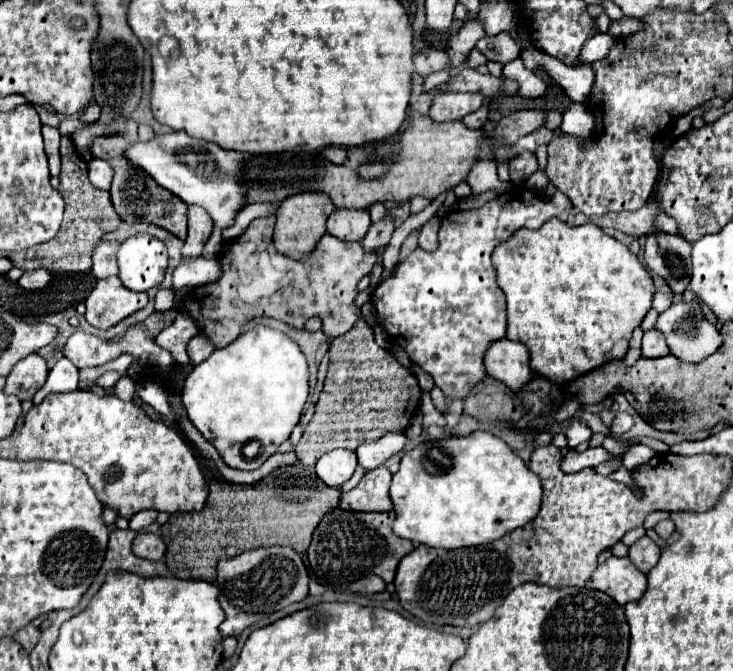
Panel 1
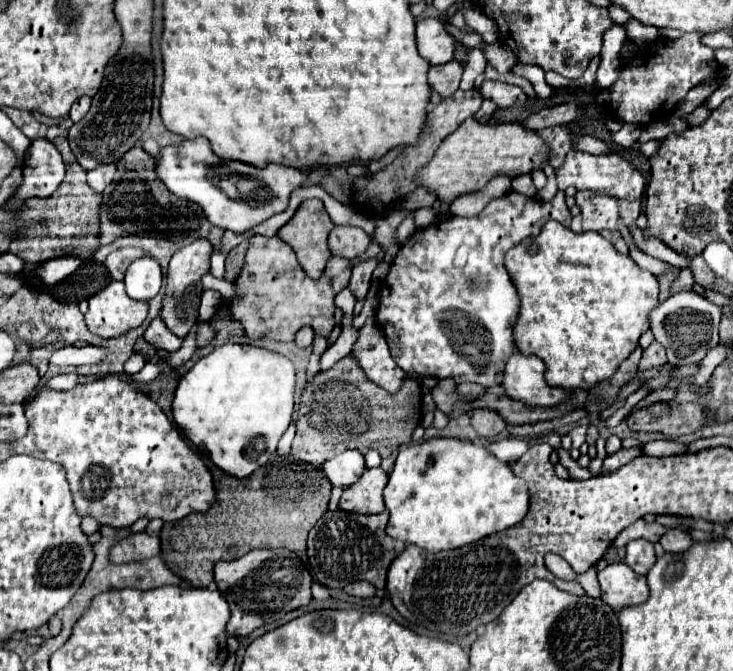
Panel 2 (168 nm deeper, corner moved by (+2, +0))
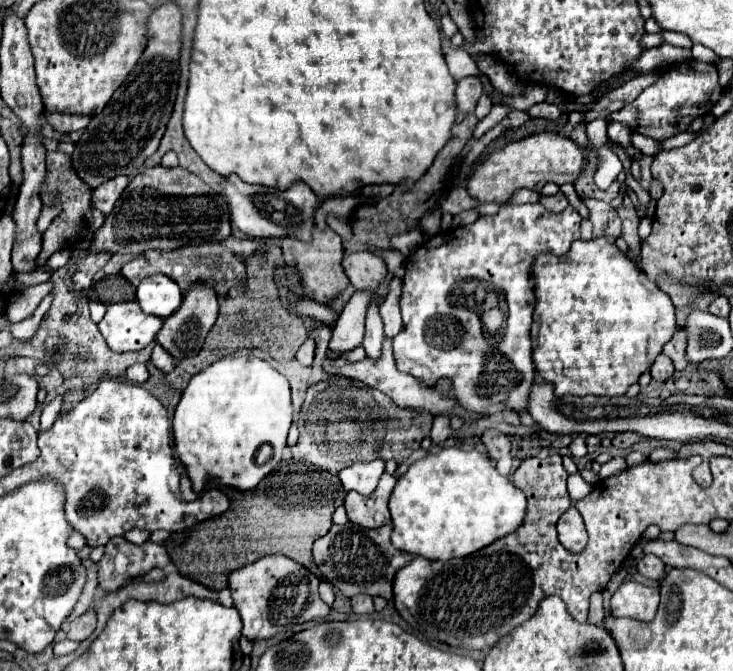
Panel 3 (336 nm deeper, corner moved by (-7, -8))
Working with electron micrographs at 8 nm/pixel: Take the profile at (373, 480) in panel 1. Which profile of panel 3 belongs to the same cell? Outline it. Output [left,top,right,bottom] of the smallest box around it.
[346,474,396,528]

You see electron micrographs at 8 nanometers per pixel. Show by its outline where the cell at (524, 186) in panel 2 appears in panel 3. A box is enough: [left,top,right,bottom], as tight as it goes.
[540,192,568,212]

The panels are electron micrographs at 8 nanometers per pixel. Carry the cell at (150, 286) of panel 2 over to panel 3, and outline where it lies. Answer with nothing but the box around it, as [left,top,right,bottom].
[136,274,182,318]

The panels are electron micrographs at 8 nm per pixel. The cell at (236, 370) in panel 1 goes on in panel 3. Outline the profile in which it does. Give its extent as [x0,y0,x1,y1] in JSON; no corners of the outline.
[174,356,290,492]

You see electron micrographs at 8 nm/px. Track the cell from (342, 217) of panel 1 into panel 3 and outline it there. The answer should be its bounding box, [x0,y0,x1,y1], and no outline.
[342,252,388,296]

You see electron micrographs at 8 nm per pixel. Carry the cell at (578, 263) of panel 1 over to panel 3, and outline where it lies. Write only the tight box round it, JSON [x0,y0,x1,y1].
[532,238,676,396]

